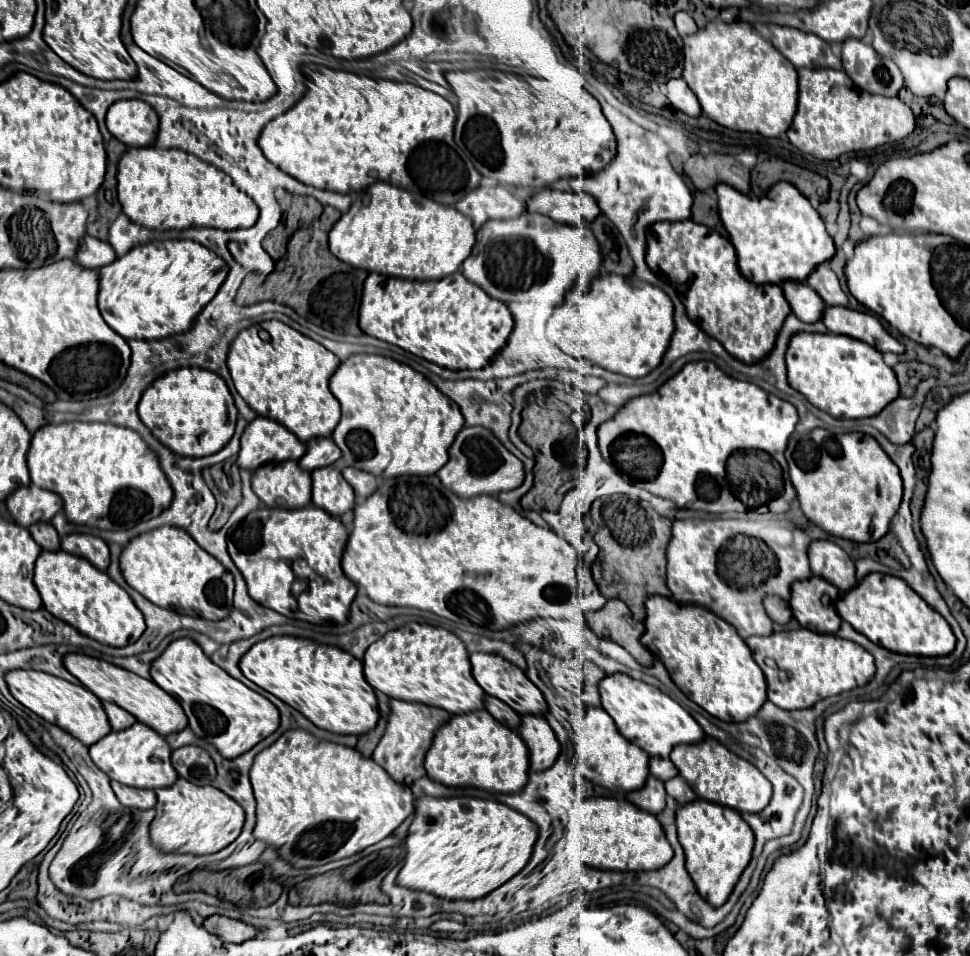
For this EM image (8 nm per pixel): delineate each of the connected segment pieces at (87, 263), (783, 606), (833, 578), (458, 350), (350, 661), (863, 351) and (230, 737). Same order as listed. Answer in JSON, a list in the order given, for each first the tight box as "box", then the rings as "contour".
[{"box":[77,234,115,270],"contour":[[[85,234],[79,242],[79,250],[77,250],[77,262],[85,268],[91,268],[91,270],[97,270],[101,266],[107,266],[107,262],[113,262],[115,256],[113,256],[113,248],[99,240],[99,238],[93,238],[89,234]]]},{"box":[763,596,791,624],"contour":[[[765,596],[763,598],[763,604],[765,604],[765,610],[769,614],[769,618],[777,624],[787,624],[791,620],[791,608],[789,608],[789,602],[779,598],[779,596]]]},{"box":[809,540,855,592],"contour":[[[813,540],[809,546],[809,562],[813,574],[829,580],[841,592],[855,586],[855,566],[851,558],[831,540]]]},{"box":[359,272,513,370],"contour":[[[373,272],[363,284],[359,328],[437,366],[475,370],[487,366],[505,346],[513,330],[513,316],[505,302],[491,298],[483,288],[467,282],[461,272],[439,282],[411,282]]]},{"box":[239,636,379,734],"contour":[[[273,636],[255,644],[239,662],[245,678],[287,702],[315,726],[337,734],[365,734],[379,720],[375,690],[365,682],[363,662],[353,654],[297,636]]]},{"box":[785,332,899,418],"contour":[[[831,332],[797,334],[789,342],[785,360],[789,386],[833,418],[869,418],[879,414],[879,410],[899,396],[897,378],[883,362],[881,352],[855,338]]]},{"box":[151,638,279,758],"contour":[[[191,638],[173,640],[165,652],[153,660],[151,678],[179,700],[189,718],[189,728],[199,738],[211,742],[225,758],[235,758],[251,750],[279,726],[279,710],[265,696],[213,664]]]}]

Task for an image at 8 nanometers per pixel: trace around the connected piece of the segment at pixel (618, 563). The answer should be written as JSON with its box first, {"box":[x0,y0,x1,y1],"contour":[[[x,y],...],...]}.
{"box":[585,496,671,620],"contour":[[[609,496],[595,502],[593,512],[585,516],[589,530],[593,532],[593,538],[599,546],[599,556],[591,566],[593,578],[605,598],[619,598],[627,602],[631,614],[639,620],[645,620],[645,600],[653,594],[659,596],[671,596],[667,584],[665,584],[665,550],[671,540],[671,520],[663,518],[655,512],[655,508],[649,502],[643,502],[639,498],[631,496]]]}

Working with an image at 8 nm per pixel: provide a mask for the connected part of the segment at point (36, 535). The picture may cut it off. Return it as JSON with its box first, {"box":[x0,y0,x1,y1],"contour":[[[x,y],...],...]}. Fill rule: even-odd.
{"box":[29,522,61,550],"contour":[[[39,522],[35,526],[29,526],[29,532],[33,536],[33,540],[43,548],[43,550],[59,550],[61,548],[61,538],[55,532],[55,528],[47,522]]]}

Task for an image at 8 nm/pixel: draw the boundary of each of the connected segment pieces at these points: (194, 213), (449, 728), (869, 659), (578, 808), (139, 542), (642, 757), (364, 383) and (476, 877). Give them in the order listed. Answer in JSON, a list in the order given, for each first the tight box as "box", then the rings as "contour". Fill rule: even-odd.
[{"box":[117,148,257,230],"contour":[[[129,148],[117,166],[121,210],[139,226],[151,230],[185,230],[191,226],[249,228],[257,222],[257,204],[237,190],[227,174],[183,150]]]},{"box":[425,710,529,794],"contour":[[[475,710],[453,716],[437,730],[425,758],[425,770],[431,780],[445,786],[471,786],[495,794],[515,794],[529,780],[529,750],[517,732],[495,722],[487,710]]]},{"box":[745,628,875,710],"contour":[[[805,628],[799,630],[783,630],[783,632],[773,632],[771,636],[751,636],[745,640],[747,646],[753,652],[755,662],[761,666],[765,680],[767,680],[767,700],[773,702],[775,706],[783,710],[799,710],[799,708],[809,708],[817,700],[835,696],[845,690],[853,690],[857,686],[865,686],[871,676],[875,674],[875,662],[873,656],[859,644],[851,640],[843,640],[835,634],[817,634]],[[765,658],[773,658],[776,667],[772,668],[766,665]]]},{"box":[565,798,673,870],"contour":[[[583,798],[575,800],[567,814],[565,850],[569,856],[579,858],[591,868],[613,870],[613,866],[665,866],[673,858],[673,848],[657,818],[627,800]]]},{"box":[121,526,233,620],"contour":[[[161,526],[135,536],[123,548],[121,574],[133,590],[161,608],[205,620],[223,620],[231,612],[233,576],[181,528]]]},{"box":[573,706,649,792],"contour":[[[589,706],[585,710],[583,720],[575,724],[573,744],[577,754],[577,772],[593,784],[599,784],[609,790],[631,792],[631,790],[639,790],[639,786],[643,786],[645,780],[649,778],[649,770],[647,770],[649,754],[639,750],[639,746],[627,742],[603,708]]]},{"box":[329,354,463,478],"contour":[[[353,354],[339,364],[329,380],[329,388],[343,408],[343,418],[333,432],[333,440],[341,448],[347,466],[371,472],[375,476],[393,478],[403,474],[435,474],[439,468],[443,468],[443,464],[447,464],[449,448],[457,432],[463,428],[463,414],[455,402],[439,392],[417,370],[389,356]]]},{"box":[397,796,537,900],"contour":[[[419,796],[397,882],[447,900],[475,900],[505,884],[529,862],[537,836],[535,822],[497,800]]]}]

